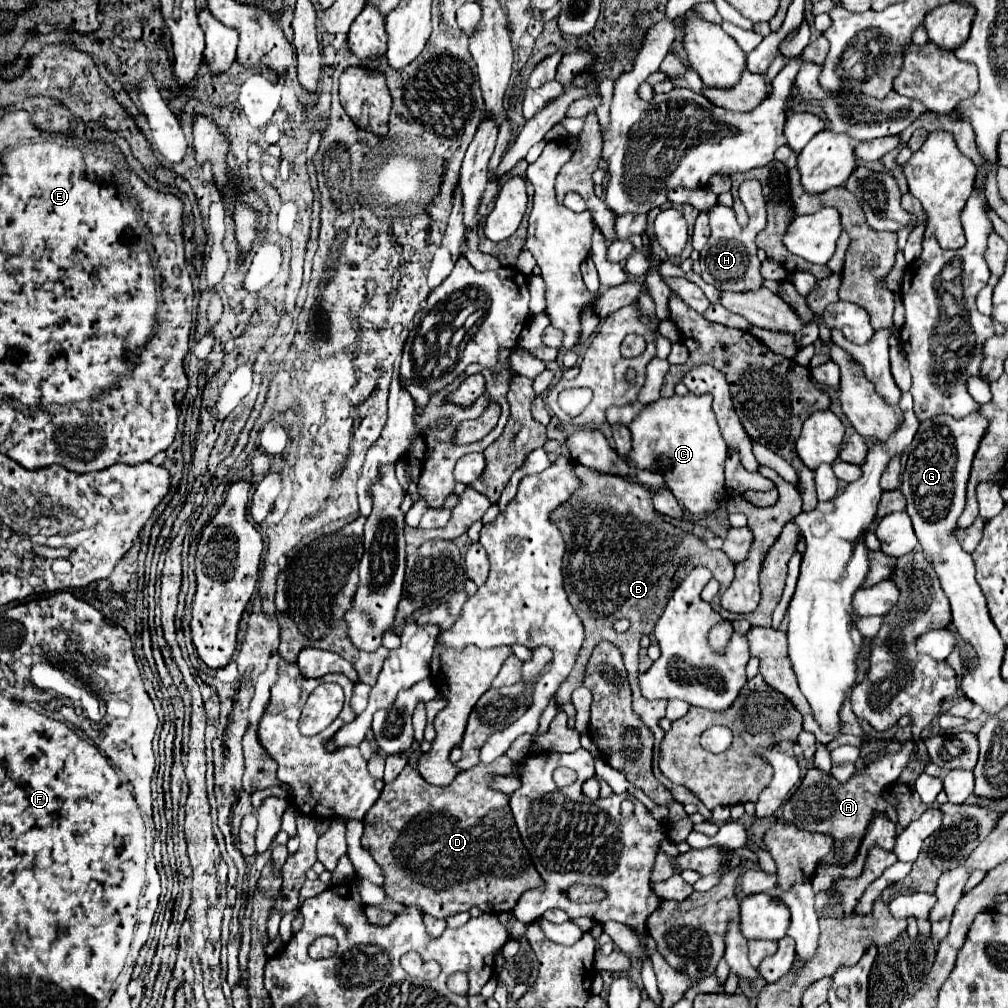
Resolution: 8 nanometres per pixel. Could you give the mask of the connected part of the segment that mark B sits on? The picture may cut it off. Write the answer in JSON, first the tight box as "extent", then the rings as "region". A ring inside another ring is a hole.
{"extent":[552,465,734,817],"region":[[[578,465],[576,475],[582,479],[582,489],[576,491],[572,501],[552,519],[560,523],[564,541],[568,545],[568,559],[564,559],[564,589],[568,591],[570,603],[580,615],[584,629],[586,629],[586,639],[580,649],[578,661],[568,675],[568,679],[562,683],[560,691],[556,693],[556,703],[570,703],[570,695],[576,687],[582,685],[584,681],[584,669],[586,663],[594,651],[594,647],[608,639],[616,647],[620,647],[624,665],[628,671],[628,681],[632,689],[632,707],[644,723],[652,729],[654,733],[654,752],[653,752],[653,773],[654,777],[670,789],[672,797],[686,805],[686,803],[696,803],[700,807],[700,813],[706,817],[710,813],[704,805],[700,805],[700,799],[692,795],[686,787],[672,785],[659,769],[660,744],[666,735],[660,729],[658,721],[664,717],[666,711],[666,701],[648,701],[640,693],[638,685],[638,649],[640,649],[640,639],[642,635],[648,635],[652,627],[656,625],[658,617],[662,615],[668,599],[670,599],[670,581],[680,581],[680,577],[686,577],[692,567],[698,563],[708,563],[708,569],[712,571],[714,579],[720,581],[720,595],[730,587],[732,577],[734,577],[734,563],[724,551],[714,551],[710,549],[704,541],[700,541],[694,533],[682,531],[680,527],[668,523],[662,515],[658,515],[652,507],[650,501],[650,491],[642,487],[640,483],[626,481],[624,477],[616,475],[606,475],[592,471],[584,465]],[[616,619],[628,619],[630,629],[626,633],[616,633],[614,631],[614,621]]]}

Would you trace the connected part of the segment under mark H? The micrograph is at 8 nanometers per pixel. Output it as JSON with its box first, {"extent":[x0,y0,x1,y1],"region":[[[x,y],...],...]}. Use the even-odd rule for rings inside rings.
{"extent":[700,179,766,293],"region":[[[746,179],[740,189],[738,195],[748,211],[748,225],[740,227],[734,215],[732,207],[724,207],[724,205],[714,205],[708,215],[710,215],[710,227],[712,227],[712,235],[706,243],[706,247],[700,251],[700,265],[702,265],[702,279],[714,287],[718,287],[720,291],[736,291],[736,293],[744,293],[744,291],[752,291],[752,289],[760,289],[764,283],[764,277],[760,275],[760,261],[756,257],[756,235],[766,227],[766,203],[764,203],[764,195],[762,195],[762,187],[756,183],[756,179]]]}

